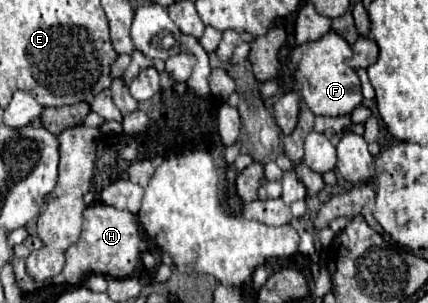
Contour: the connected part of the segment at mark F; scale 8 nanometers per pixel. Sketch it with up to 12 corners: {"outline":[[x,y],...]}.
{"outline":[[332,29],[294,47],[292,75],[314,115],[362,103],[352,47]]}

